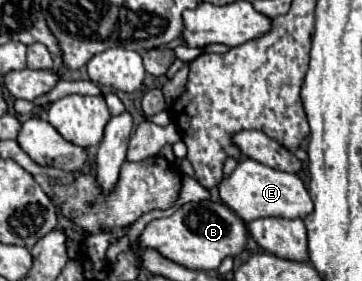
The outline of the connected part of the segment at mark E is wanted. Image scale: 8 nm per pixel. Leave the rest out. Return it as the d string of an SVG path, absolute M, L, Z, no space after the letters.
M249 157L241 159L235 167L235 171L229 177L223 177L219 183L219 195L221 201L233 209L243 221L253 221L259 217L307 217L313 211L313 201L303 185L303 181L293 173L275 171L267 165L261 165L259 161L253 161Z

